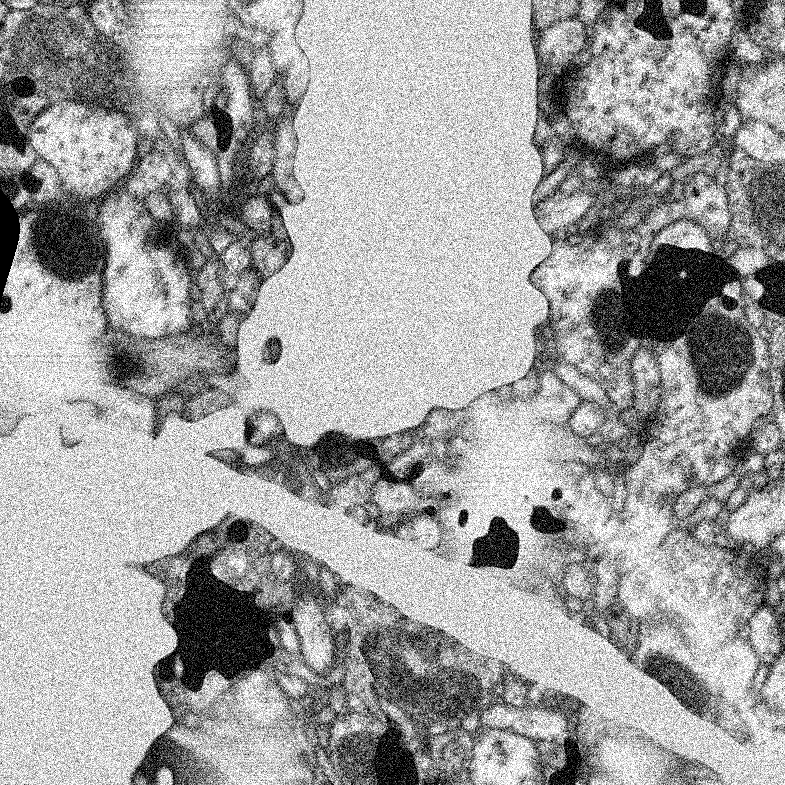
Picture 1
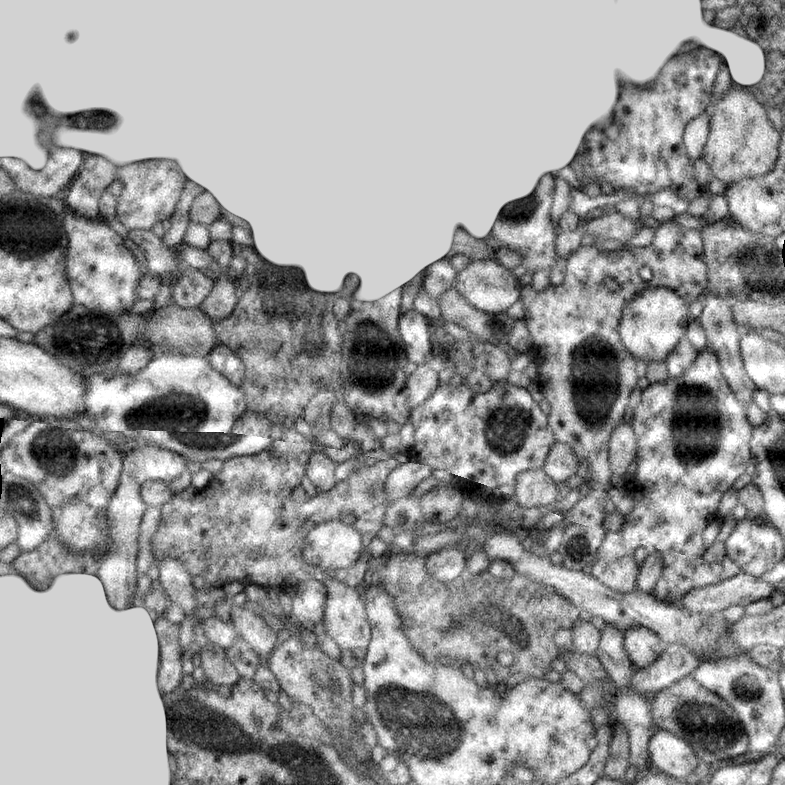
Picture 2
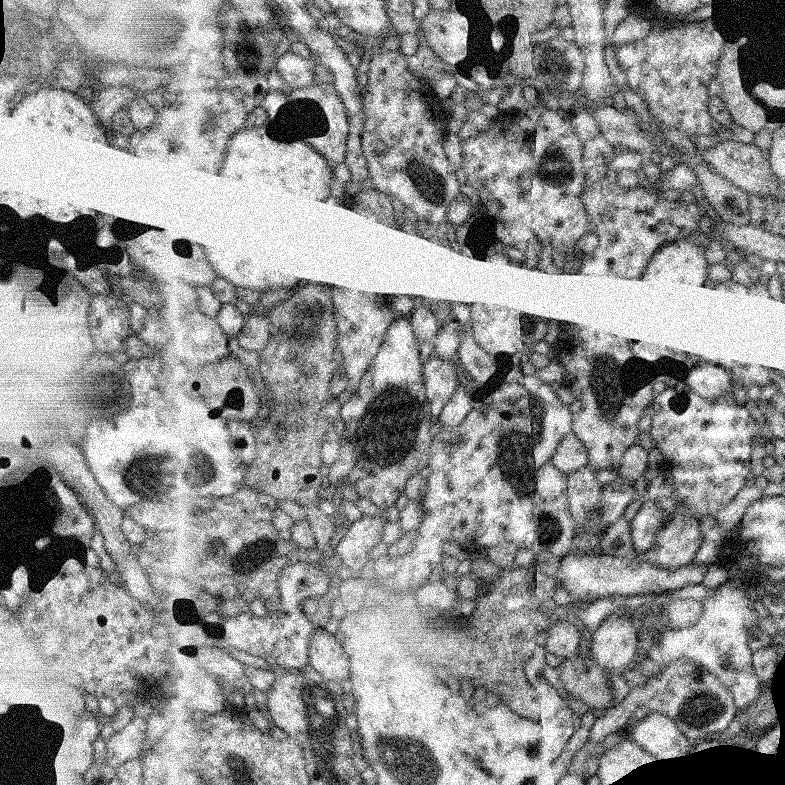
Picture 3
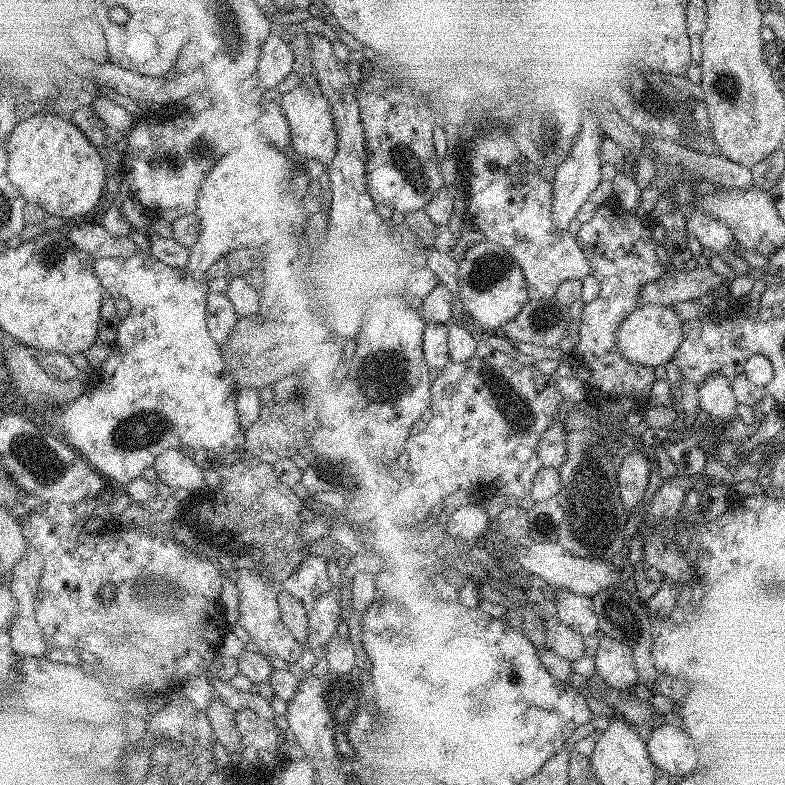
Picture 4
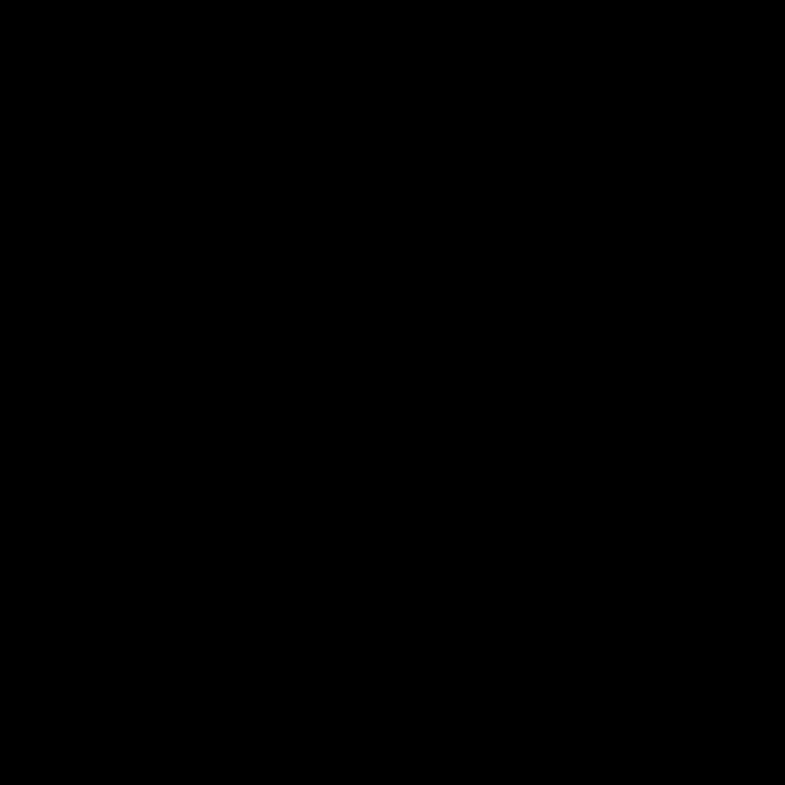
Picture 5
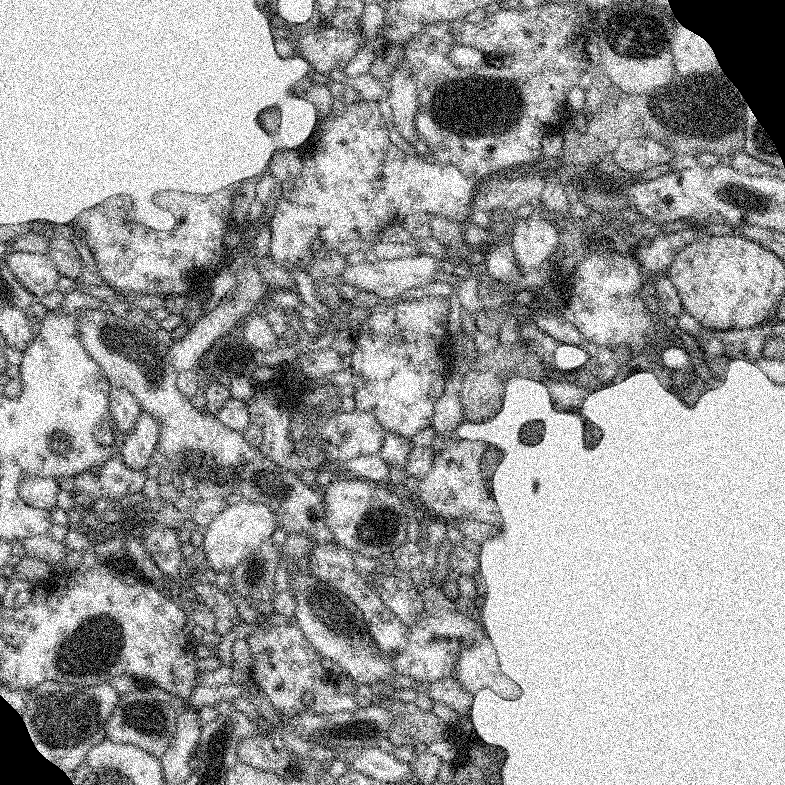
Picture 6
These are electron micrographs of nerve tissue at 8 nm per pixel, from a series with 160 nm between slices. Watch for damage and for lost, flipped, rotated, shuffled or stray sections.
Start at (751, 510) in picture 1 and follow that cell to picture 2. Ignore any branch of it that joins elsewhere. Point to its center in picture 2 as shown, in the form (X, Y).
(744, 588)

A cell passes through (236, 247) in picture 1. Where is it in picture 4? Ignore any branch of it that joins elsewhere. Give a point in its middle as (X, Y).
(223, 318)

